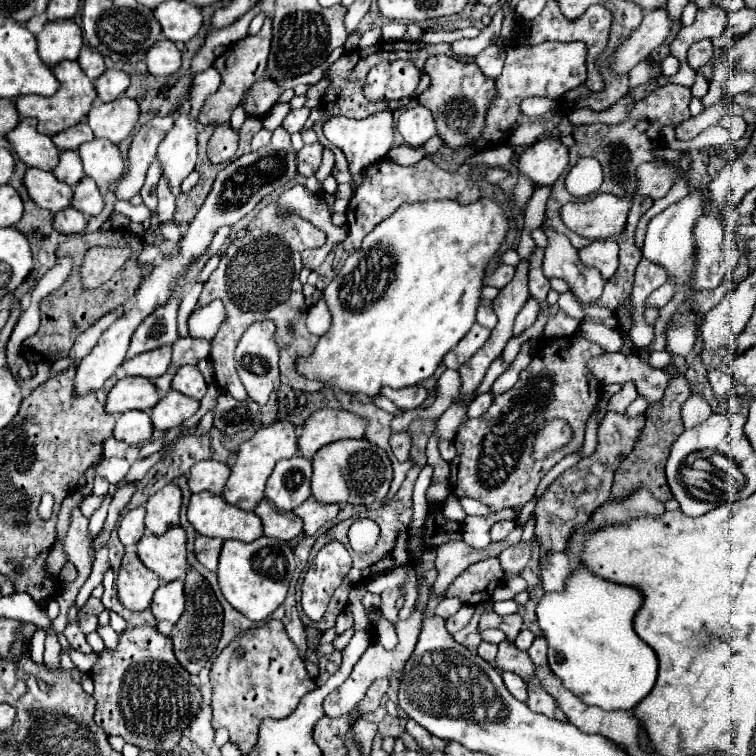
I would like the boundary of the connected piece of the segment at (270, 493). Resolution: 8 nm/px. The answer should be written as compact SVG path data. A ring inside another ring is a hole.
M300 456L280 460L266 482L264 496L280 510L294 510L310 496L312 464Z

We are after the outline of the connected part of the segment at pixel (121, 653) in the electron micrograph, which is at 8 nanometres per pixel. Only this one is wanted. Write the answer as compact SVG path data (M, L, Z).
M138 626L130 628L124 634L120 634L118 648L100 652L100 660L92 666L90 678L94 680L94 698L96 698L96 712L94 722L110 736L122 736L128 744L138 746L140 750L174 750L180 742L182 730L192 722L192 718L200 710L200 688L194 682L194 678L180 666L172 652L172 640L168 636L162 636L152 626Z

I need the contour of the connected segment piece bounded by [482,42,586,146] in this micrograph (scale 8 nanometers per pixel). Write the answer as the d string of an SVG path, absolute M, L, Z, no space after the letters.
M542 42L536 46L518 46L506 50L506 62L500 78L496 80L498 96L486 116L484 144L504 144L510 134L510 126L520 116L520 102L530 96L560 98L568 90L580 86L586 80L586 44L584 42Z

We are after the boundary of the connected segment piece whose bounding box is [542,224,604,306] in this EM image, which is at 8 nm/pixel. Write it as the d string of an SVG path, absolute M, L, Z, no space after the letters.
M542 224L542 230L548 238L546 256L544 256L544 264L542 264L544 274L548 278L552 278L552 276L564 278L572 286L572 292L586 306L592 304L592 300L600 298L600 292L604 288L604 278L600 276L600 272L596 272L594 268L584 268L580 264L578 250L570 244L570 240L566 236L554 232L546 224Z

